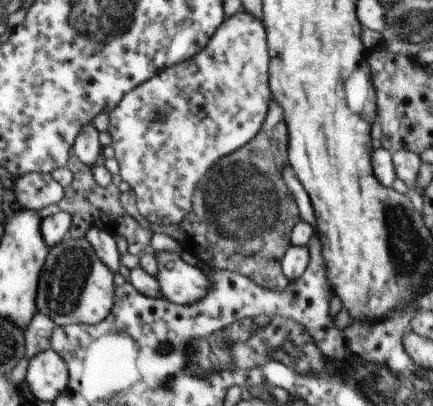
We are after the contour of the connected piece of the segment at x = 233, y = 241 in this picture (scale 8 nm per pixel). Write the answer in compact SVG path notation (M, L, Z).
M270 101L268 115L258 135L251 139L245 146L220 158L206 175L202 175L196 191L192 195L192 211L180 223L174 225L154 225L138 211L136 194L133 189L122 192L120 204L130 217L134 217L138 224L153 234L167 234L180 243L184 251L196 253L200 260L211 261L215 270L229 270L248 276L254 283L262 285L272 291L284 291L286 279L281 270L279 260L290 247L292 228L300 221L300 213L296 203L292 205L292 195L288 195L282 183L282 163L286 161L286 125L282 117L282 109L276 101Z

